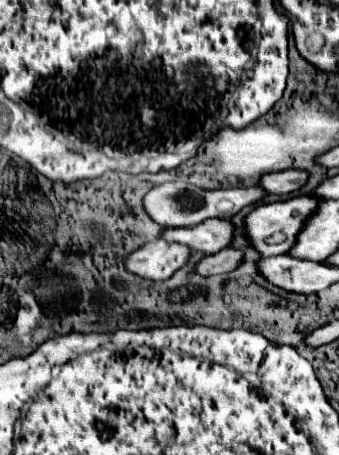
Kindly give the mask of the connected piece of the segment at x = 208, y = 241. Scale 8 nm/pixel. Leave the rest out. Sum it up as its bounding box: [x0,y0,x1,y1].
[163,218,235,254]

